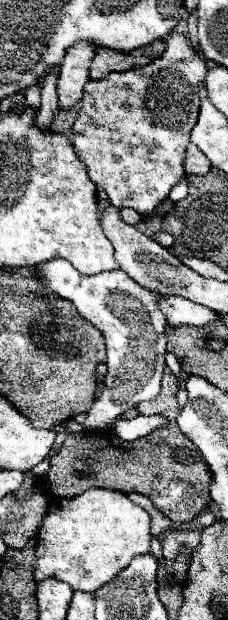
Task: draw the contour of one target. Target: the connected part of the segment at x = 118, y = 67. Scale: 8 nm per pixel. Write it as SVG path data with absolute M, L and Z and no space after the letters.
M155 40L153 44L149 44L145 48L131 50L131 52L97 48L89 74L91 74L91 78L99 80L111 72L125 72L131 68L139 68L139 66L145 66L145 64L153 62L155 58L159 58L163 54L163 50L165 50L165 40Z

